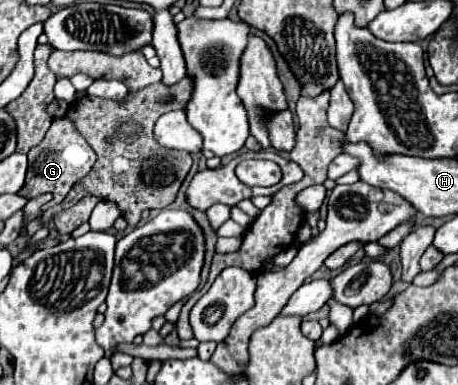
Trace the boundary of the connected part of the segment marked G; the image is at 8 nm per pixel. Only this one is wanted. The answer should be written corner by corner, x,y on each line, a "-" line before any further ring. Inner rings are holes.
67,115
59,117
59,119
55,119
51,123
51,129
47,131
45,139
39,145
31,147
31,151
29,151
27,181
21,187
19,195
27,197
27,199
33,199
33,197
37,197
41,193
51,193
53,199
43,209
55,207
55,205
59,205
65,199
65,195
69,193
69,189
91,171
95,159
97,159
95,151
91,151
91,147
87,145
87,141
75,129
75,123

